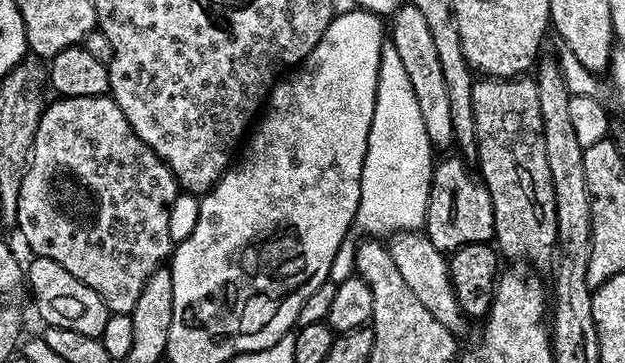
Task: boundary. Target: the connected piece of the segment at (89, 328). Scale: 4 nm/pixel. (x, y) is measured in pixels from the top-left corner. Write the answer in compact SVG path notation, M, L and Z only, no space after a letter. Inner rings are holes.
M33 257L31 261L26 266L26 286L32 289L32 298L36 301L36 310L44 321L43 325L70 328L70 332L82 332L82 336L99 338L102 328L106 328L109 315L102 296L98 296L90 284L82 284L78 276L66 272L66 268L54 260Z

